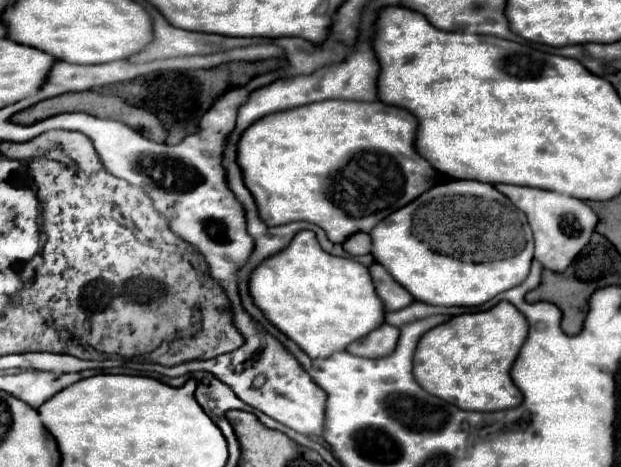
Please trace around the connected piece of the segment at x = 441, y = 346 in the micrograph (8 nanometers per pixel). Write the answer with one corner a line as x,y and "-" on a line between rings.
500,301
498,305
494,305
488,311
456,315
456,317
448,319
446,323
426,331
420,337
418,347
414,351
414,379
430,395
436,395
436,397
440,397
440,399
464,409
464,411
502,411
502,409
512,409
512,407
520,405
522,393
512,383
510,367
512,367
514,359
518,357
518,351
524,345
526,335
528,335
528,321
508,301

